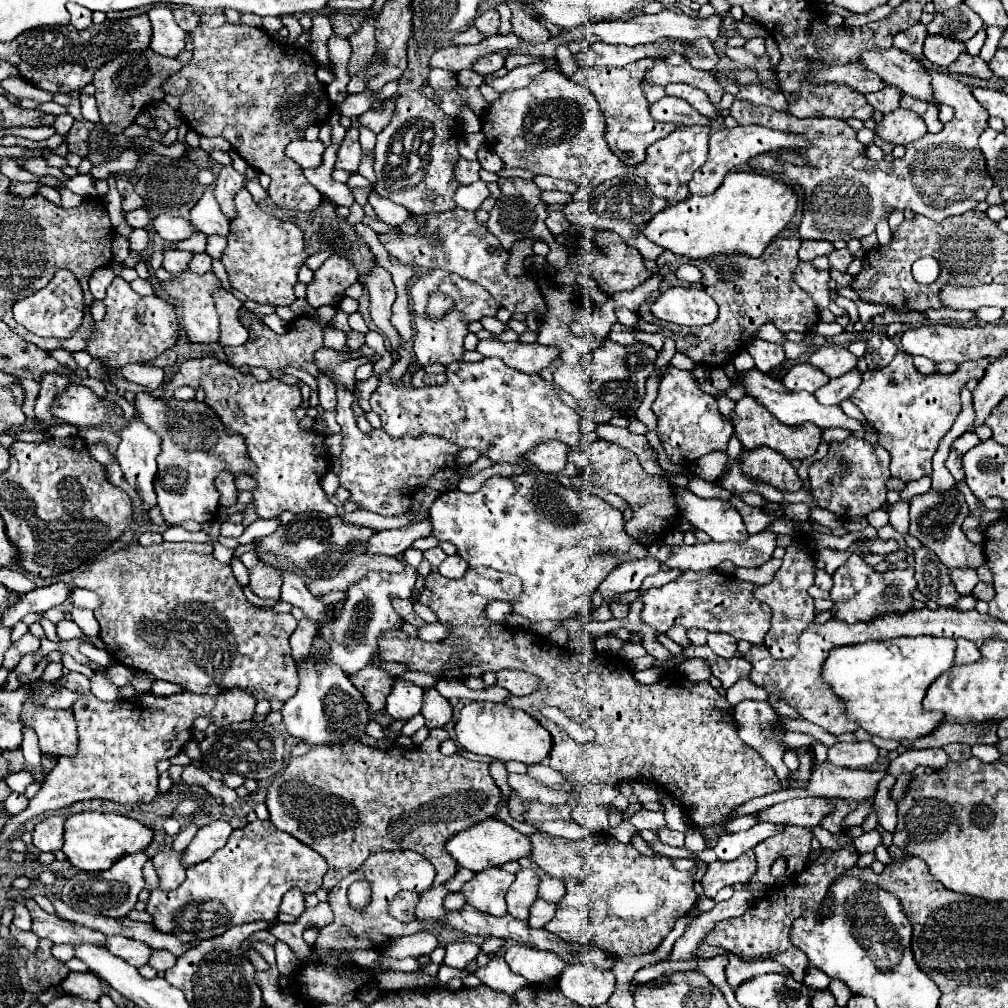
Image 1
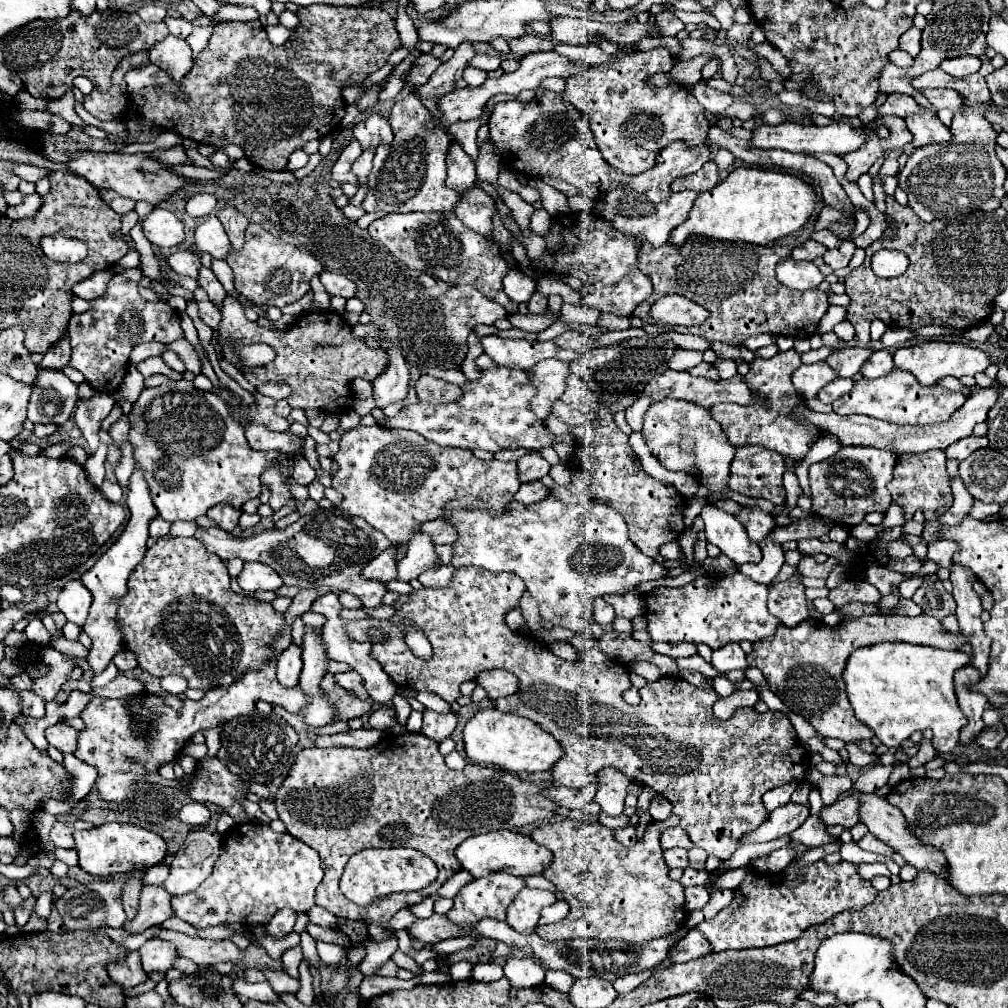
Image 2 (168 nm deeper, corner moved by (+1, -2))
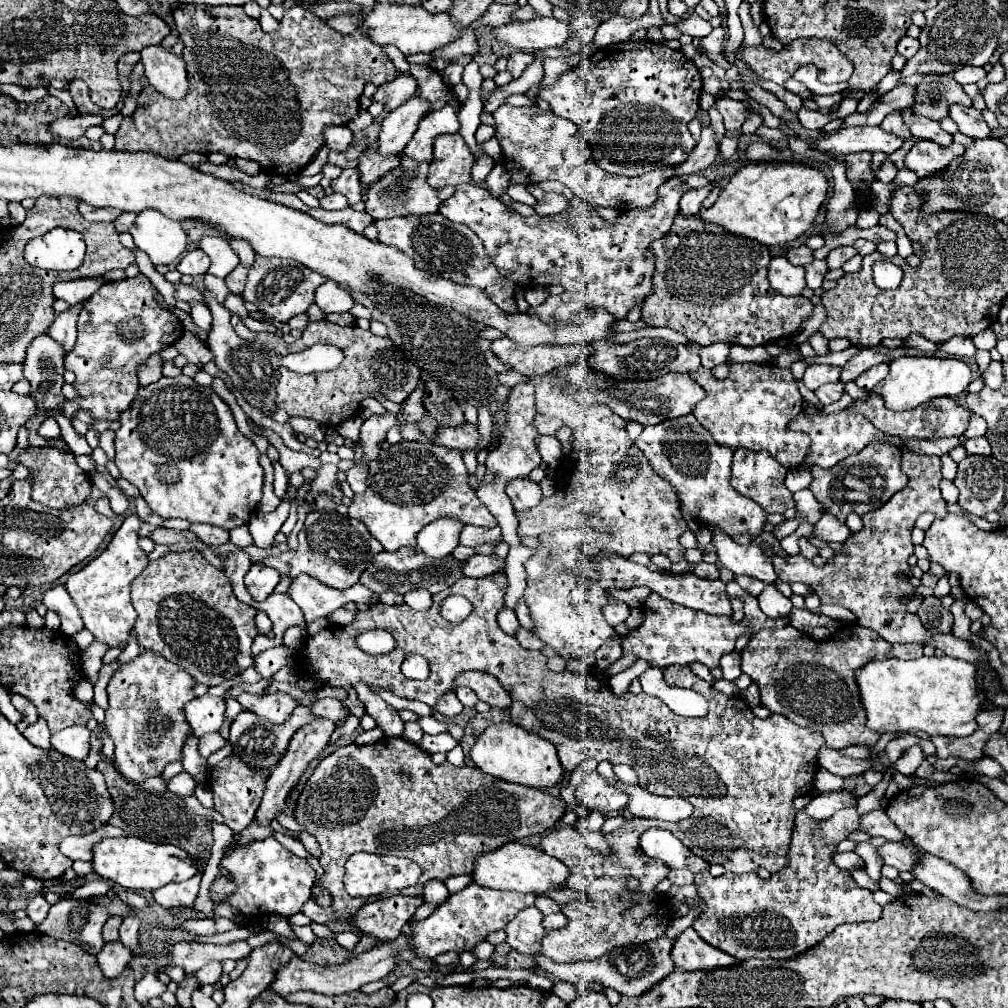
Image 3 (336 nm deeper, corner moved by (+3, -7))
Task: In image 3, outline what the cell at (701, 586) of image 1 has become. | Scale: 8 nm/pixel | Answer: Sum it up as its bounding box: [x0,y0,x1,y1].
[621,591,788,669]

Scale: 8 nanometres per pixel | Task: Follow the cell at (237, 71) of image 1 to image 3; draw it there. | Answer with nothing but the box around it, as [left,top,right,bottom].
[115,5,397,177]

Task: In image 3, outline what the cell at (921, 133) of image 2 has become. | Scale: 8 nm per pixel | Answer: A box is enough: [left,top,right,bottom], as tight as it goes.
[905,141,965,179]

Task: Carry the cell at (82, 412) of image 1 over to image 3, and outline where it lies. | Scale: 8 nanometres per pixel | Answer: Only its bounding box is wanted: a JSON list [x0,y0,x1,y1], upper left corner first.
[23,333,65,431]

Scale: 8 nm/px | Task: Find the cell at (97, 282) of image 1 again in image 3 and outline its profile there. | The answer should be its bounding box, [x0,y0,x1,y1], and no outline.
[53,277,105,305]

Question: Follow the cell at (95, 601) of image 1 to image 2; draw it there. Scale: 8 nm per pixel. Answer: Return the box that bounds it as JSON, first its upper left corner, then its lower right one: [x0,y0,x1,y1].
[57,580,91,626]

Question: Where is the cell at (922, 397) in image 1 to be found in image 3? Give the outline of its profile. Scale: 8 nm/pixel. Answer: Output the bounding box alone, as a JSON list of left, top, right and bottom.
[849,393,971,437]

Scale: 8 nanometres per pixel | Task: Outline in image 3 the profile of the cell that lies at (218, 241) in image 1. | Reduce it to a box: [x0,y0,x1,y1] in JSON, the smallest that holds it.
[223,293,247,319]

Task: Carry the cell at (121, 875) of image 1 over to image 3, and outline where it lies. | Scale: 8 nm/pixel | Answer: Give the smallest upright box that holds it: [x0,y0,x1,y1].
[37,899,109,955]

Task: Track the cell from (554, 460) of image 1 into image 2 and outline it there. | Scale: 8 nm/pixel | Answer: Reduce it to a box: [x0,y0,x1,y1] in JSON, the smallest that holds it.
[517,452,551,484]

